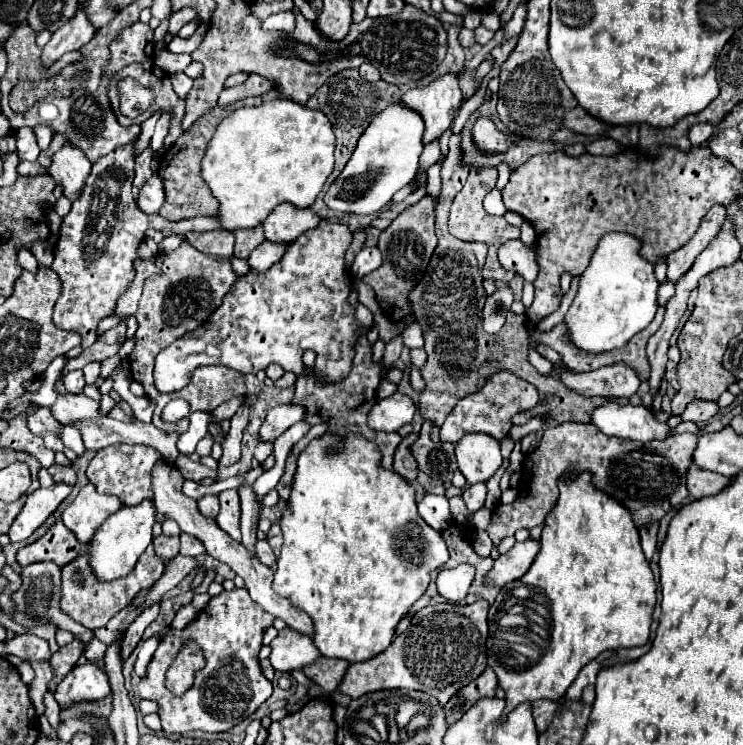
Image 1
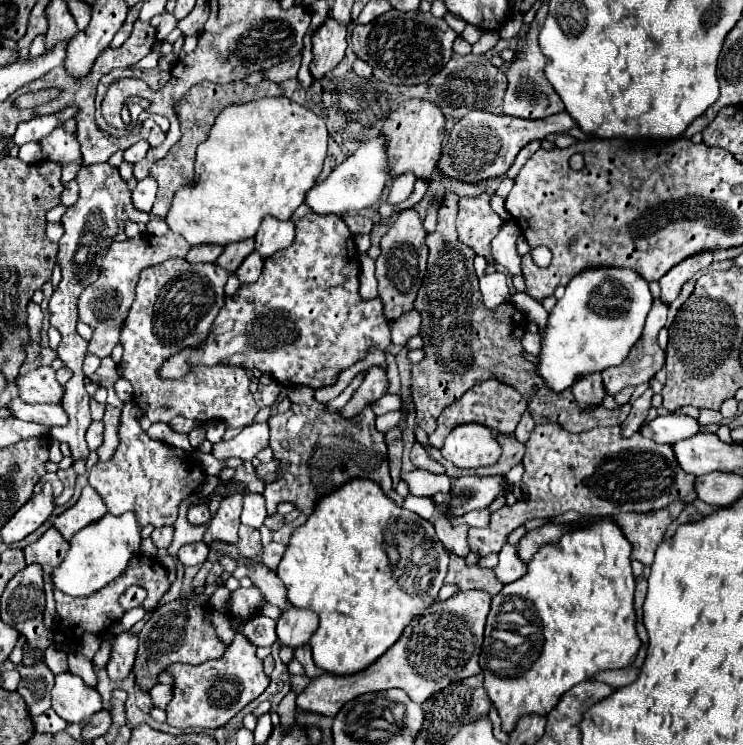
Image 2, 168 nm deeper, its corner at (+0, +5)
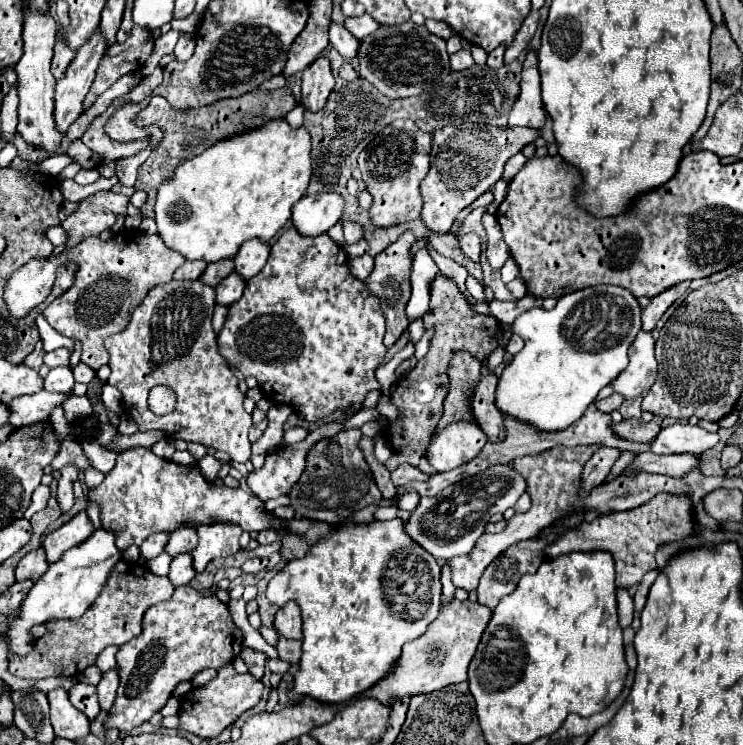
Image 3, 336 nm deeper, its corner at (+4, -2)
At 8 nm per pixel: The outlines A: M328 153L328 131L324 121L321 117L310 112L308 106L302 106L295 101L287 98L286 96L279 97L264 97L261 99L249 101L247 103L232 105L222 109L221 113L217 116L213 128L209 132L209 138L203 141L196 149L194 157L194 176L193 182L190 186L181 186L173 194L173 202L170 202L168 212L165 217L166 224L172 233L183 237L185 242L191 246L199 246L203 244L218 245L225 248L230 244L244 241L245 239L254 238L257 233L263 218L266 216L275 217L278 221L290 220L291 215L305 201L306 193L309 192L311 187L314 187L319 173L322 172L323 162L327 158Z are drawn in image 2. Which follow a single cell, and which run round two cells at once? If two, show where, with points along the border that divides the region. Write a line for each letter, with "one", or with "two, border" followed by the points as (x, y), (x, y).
A: one

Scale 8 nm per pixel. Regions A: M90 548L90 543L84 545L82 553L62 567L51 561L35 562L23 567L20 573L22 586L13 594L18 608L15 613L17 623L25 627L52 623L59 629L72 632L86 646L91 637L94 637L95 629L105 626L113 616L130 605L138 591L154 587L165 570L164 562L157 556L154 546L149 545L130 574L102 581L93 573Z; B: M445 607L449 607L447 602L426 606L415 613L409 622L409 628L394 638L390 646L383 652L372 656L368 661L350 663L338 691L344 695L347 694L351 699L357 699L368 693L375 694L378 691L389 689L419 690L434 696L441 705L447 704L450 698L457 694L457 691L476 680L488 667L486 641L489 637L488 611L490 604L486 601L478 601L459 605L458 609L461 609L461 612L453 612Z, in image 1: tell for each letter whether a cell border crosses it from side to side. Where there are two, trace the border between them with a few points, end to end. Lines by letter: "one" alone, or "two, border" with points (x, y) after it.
A: two, border (62, 567), (60, 609), (74, 621), (81, 623), (92, 631)
B: one

